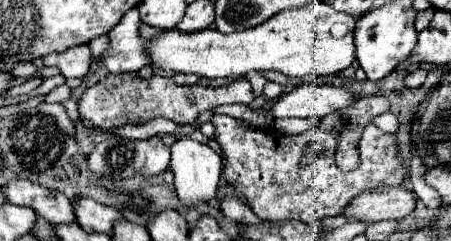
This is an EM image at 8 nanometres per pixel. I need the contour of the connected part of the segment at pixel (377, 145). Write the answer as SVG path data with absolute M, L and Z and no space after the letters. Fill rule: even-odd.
M215 115L211 123L215 125L215 141L219 143L221 155L225 159L223 177L227 179L229 185L233 185L237 189L237 193L253 209L253 213L259 215L265 221L279 221L281 223L281 221L287 221L287 219L289 221L297 219L297 221L315 225L325 217L341 215L343 209L351 203L351 199L355 199L359 193L371 191L371 189L381 187L381 185L401 185L409 177L407 165L399 157L397 137L391 135L391 133L383 133L373 123L367 125L367 129L363 131L363 139L361 139L363 159L361 159L361 165L355 171L341 171L335 165L337 141L335 141L335 137L331 137L323 131L317 131L317 129L311 129L311 131L305 131L305 133L299 133L299 135L285 135L285 133L277 133L277 131L271 131L271 129L263 131L263 129L251 129L251 127L239 125L239 121L235 117L229 117L229 115ZM311 141L323 141L327 145L327 153L317 157L317 159L307 161L307 165L303 167L301 165L301 153L305 151L305 145L311 143Z

